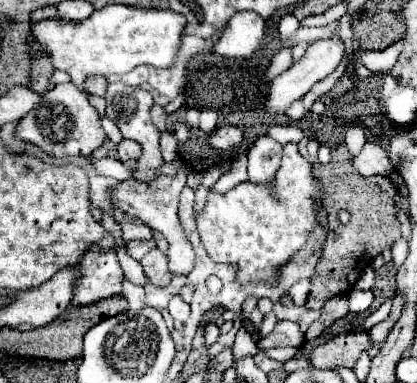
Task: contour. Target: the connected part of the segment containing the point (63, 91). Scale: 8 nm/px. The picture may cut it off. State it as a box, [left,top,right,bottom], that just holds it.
[17,82,105,158]

